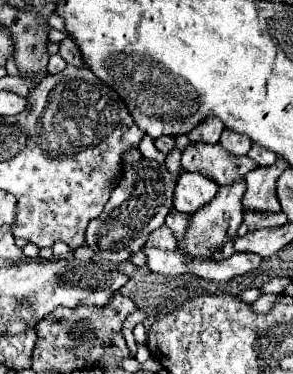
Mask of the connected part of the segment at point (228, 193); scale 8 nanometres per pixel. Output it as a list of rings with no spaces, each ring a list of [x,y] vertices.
[[[239,181],[229,187],[221,187],[217,197],[209,203],[197,209],[195,213],[189,215],[189,227],[179,241],[177,249],[185,253],[187,257],[197,257],[197,259],[211,259],[215,251],[219,251],[227,241],[233,241],[237,237],[237,229],[243,221],[243,209],[241,209],[241,197],[245,193],[245,181]]]

